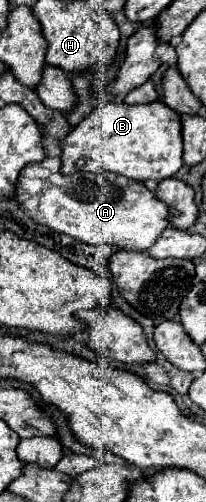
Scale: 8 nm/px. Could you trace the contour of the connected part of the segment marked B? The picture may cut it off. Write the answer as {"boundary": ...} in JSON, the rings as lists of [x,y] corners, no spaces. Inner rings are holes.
{"boundary":[[[151,82],[133,88],[125,102],[105,102],[85,116],[61,142],[61,174],[81,172],[115,172],[131,180],[165,180],[183,166],[181,124],[175,110],[157,100]],[[149,102],[149,104],[145,104]],[[137,104],[137,106],[129,106]]]}

